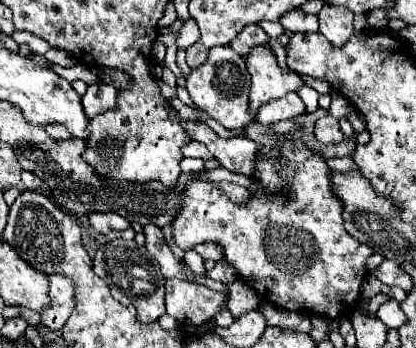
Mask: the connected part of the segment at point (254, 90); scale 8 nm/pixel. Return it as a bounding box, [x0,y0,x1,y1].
[247,46,303,118]

